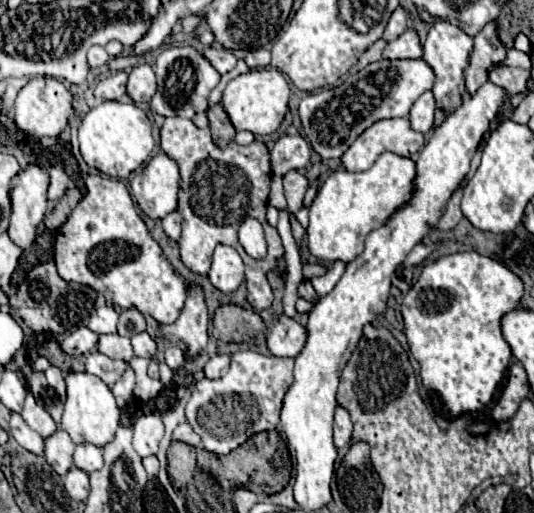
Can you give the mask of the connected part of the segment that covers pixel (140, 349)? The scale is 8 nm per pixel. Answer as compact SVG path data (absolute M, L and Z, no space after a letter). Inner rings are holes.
M140 332L132 336L132 348L134 356L154 356L156 342L152 336L148 336L148 332Z

